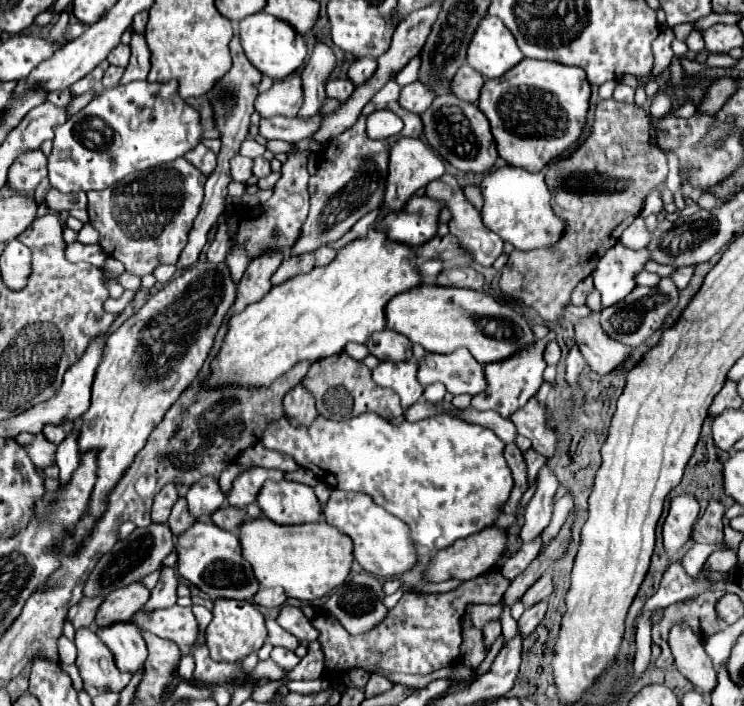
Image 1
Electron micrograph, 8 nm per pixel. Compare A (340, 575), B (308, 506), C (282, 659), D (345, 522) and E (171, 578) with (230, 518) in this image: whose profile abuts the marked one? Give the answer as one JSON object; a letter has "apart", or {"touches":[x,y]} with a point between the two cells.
{"A":{"touches":[246,521]},"B":{"touches":[259,507]},"C":"apart","D":"apart","E":"apart"}

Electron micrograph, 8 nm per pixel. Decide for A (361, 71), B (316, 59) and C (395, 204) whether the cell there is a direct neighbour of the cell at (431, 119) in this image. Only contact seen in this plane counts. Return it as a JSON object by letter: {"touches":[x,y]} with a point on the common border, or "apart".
{"A":"apart","B":"apart","C":{"touches":[434,149]}}

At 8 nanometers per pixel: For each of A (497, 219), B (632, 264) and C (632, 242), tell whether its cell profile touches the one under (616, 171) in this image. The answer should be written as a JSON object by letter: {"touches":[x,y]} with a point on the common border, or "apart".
{"A":{"touches":[555,213]},"B":{"touches":[601,256]},"C":{"touches":[626,228]}}

